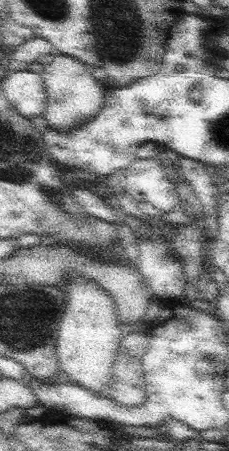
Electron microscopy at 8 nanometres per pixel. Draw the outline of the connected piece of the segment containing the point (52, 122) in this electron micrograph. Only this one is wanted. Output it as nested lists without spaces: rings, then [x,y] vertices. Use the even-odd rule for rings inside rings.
[[[55,55],[53,61],[44,62],[42,71],[46,87],[46,108],[42,115],[48,121],[48,128],[55,131],[73,131],[80,125],[95,119],[103,107],[109,82],[96,79],[88,67],[79,59],[70,55]]]

